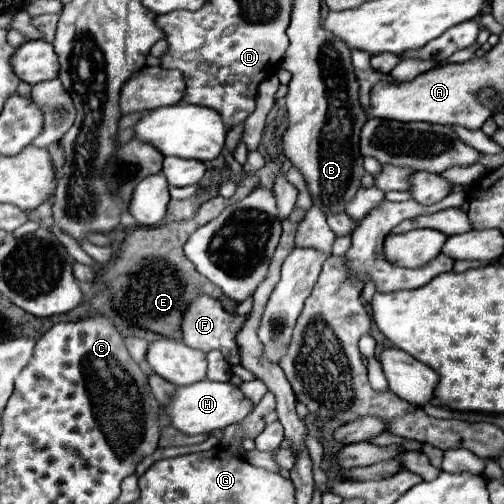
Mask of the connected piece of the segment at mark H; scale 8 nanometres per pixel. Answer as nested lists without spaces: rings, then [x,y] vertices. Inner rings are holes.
[[[202,380],[192,386],[178,386],[176,392],[172,394],[172,400],[168,402],[168,406],[164,406],[164,412],[170,418],[170,426],[174,426],[180,432],[186,432],[188,436],[208,434],[218,428],[222,430],[230,424],[244,420],[252,410],[254,410],[252,402],[248,398],[244,398],[244,394],[234,384],[212,382],[212,380]]]

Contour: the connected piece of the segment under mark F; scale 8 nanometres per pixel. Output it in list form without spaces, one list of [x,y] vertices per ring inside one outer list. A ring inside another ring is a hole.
[[[198,296],[190,308],[184,314],[182,320],[182,334],[184,334],[184,344],[202,350],[202,352],[210,352],[210,350],[220,350],[224,354],[224,358],[230,364],[240,364],[240,356],[238,356],[238,346],[236,346],[236,332],[240,330],[240,326],[244,324],[246,316],[236,316],[230,314],[222,308],[222,304],[210,296]]]

